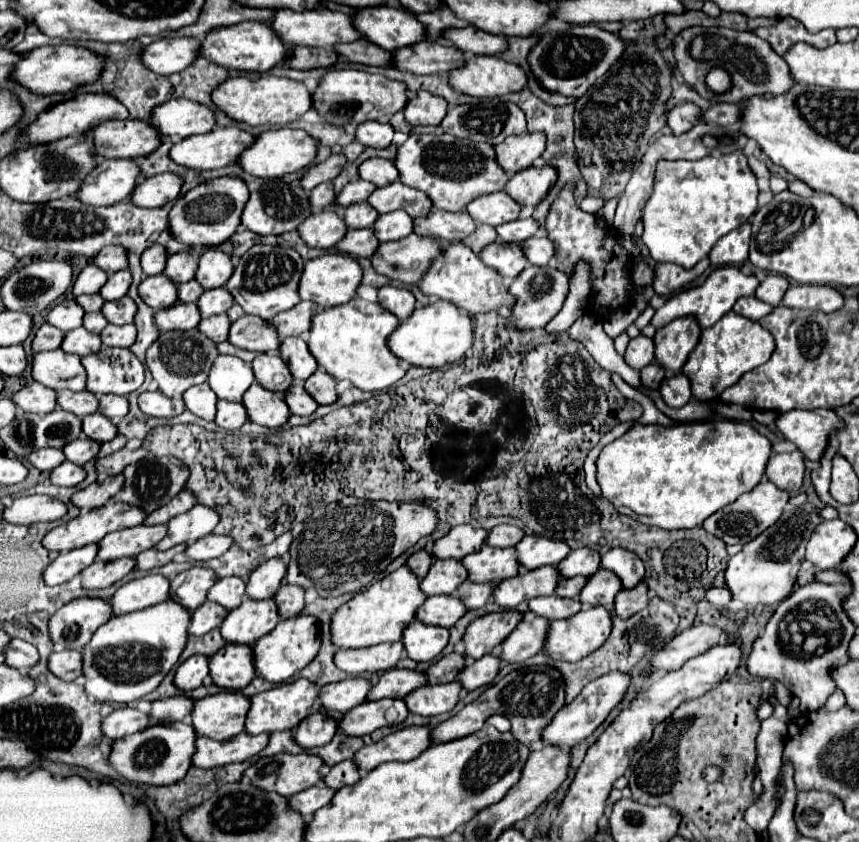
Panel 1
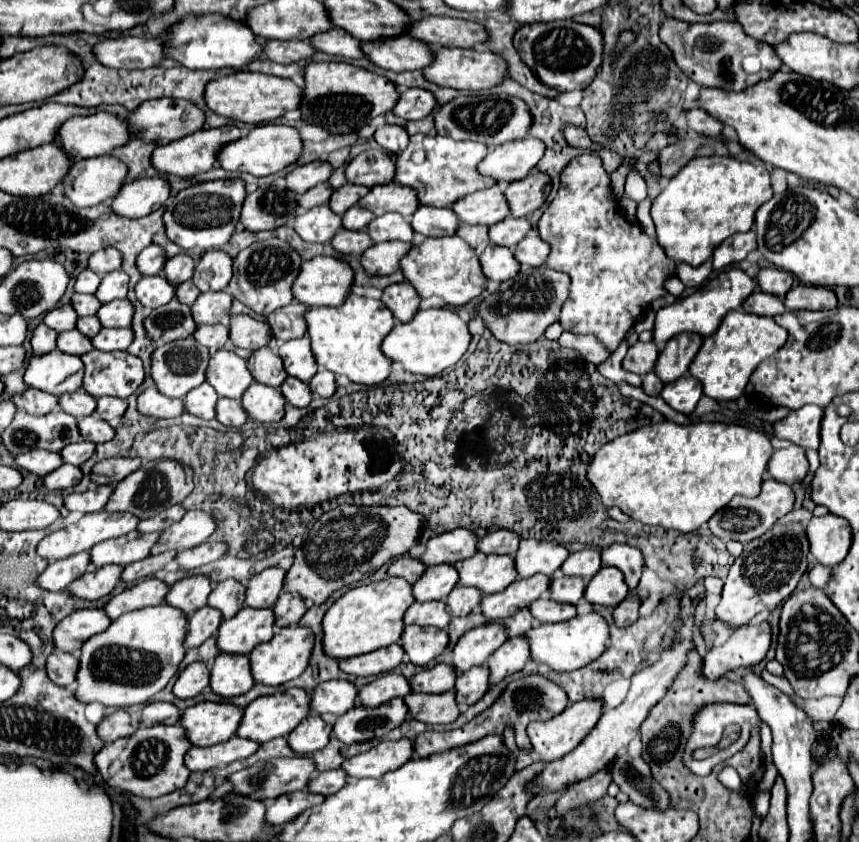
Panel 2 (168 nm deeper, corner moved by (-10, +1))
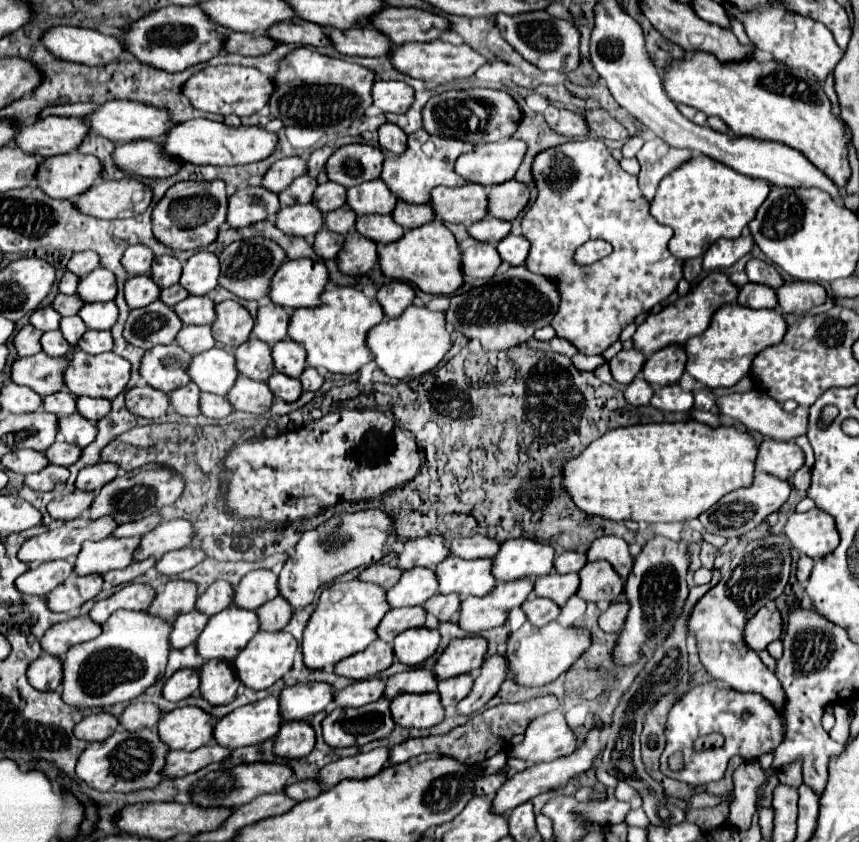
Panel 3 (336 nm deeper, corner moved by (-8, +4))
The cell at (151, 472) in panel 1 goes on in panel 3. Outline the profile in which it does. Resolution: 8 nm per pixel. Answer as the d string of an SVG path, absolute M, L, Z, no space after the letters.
M152 466L152 468L122 472L100 490L94 504L90 506L90 518L100 518L100 516L110 514L110 516L118 518L120 524L134 522L134 520L146 518L146 516L158 512L160 508L172 504L174 500L180 498L182 492L184 492L184 478L178 472L174 472L172 468Z

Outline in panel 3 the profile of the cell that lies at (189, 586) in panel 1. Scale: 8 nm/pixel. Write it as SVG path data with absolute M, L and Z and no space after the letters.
M170 580L158 590L150 606L150 614L158 614L168 622L174 622L178 614L194 610L196 598L198 598L198 586L194 582Z

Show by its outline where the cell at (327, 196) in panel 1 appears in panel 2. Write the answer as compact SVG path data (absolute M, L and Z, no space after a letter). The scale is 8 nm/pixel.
M318 183L318 185L314 185L312 189L308 189L306 193L298 195L298 205L308 211L308 209L312 209L312 207L316 207L316 205L328 203L330 195L332 195L332 187L330 187L328 183Z

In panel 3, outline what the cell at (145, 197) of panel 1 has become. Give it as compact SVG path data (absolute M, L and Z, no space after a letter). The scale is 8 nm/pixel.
M122 178L94 184L90 192L84 192L76 200L76 206L80 208L80 212L86 212L88 216L116 220L142 214L150 206L150 202L152 190L144 182L136 178Z

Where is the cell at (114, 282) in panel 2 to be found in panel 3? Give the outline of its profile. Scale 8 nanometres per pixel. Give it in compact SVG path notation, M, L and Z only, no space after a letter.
M96 268L78 284L78 294L88 302L110 302L116 298L116 292L116 276L106 268Z

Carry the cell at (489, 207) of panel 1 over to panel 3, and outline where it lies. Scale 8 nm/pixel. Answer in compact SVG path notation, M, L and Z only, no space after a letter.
M482 184L462 188L434 188L432 206L436 216L452 224L474 224L488 214L488 190Z

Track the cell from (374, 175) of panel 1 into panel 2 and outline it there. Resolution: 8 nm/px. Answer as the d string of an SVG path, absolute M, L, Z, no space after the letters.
M370 147L348 161L346 179L348 183L374 187L374 185L390 183L394 179L394 171L396 167L390 155L380 147L374 147L374 149Z

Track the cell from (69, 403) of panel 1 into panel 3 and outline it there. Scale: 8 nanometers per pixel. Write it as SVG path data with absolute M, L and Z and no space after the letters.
M68 390L50 394L44 398L44 408L46 412L54 412L56 416L70 416L76 412L76 396Z

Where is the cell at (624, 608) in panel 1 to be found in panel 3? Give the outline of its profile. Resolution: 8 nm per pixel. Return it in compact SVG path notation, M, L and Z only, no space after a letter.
M614 602L614 604L610 604L610 608L600 616L600 622L598 622L600 628L604 632L620 632L624 622L626 622L628 610L630 610L628 602Z

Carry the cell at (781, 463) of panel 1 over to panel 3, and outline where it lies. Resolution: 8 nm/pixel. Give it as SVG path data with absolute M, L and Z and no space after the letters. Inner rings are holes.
M764 440L758 450L756 470L772 474L780 480L790 480L804 464L804 452L796 442ZM794 472L794 474L784 474Z

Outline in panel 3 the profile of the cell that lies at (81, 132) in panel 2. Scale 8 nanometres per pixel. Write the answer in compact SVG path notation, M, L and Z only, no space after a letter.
M48 116L32 124L18 128L16 144L26 152L34 152L40 158L58 156L78 150L88 136L88 124L82 118L60 118Z

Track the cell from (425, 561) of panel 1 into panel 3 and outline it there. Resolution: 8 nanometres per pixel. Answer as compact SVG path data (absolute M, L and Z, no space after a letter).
M372 564L358 578L360 580L366 580L366 582L376 582L382 588L390 590L400 580L402 572L404 570L398 568L398 566L394 566L394 564Z

